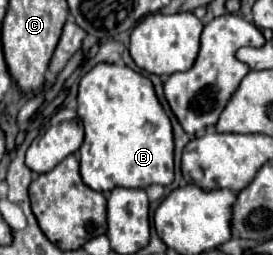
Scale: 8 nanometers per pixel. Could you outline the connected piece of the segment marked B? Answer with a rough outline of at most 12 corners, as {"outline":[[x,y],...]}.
{"outline":[[105,62],[79,82],[81,178],[173,182],[173,128],[147,76]]}

